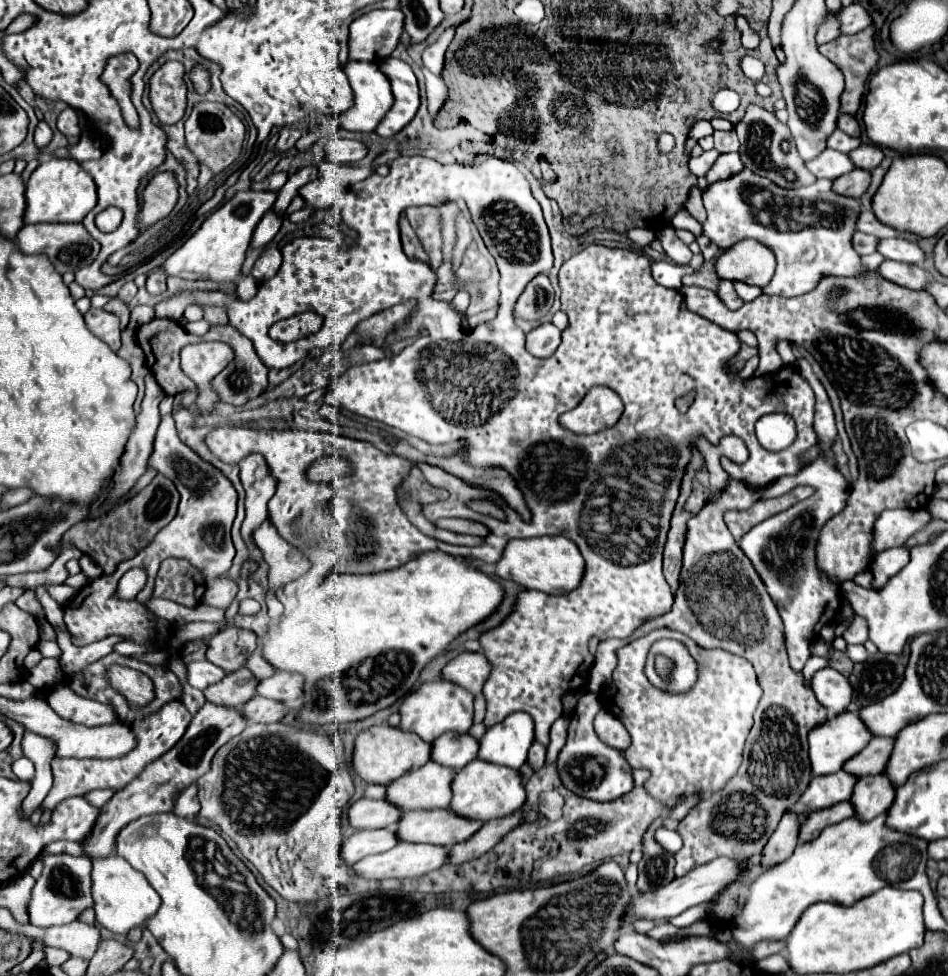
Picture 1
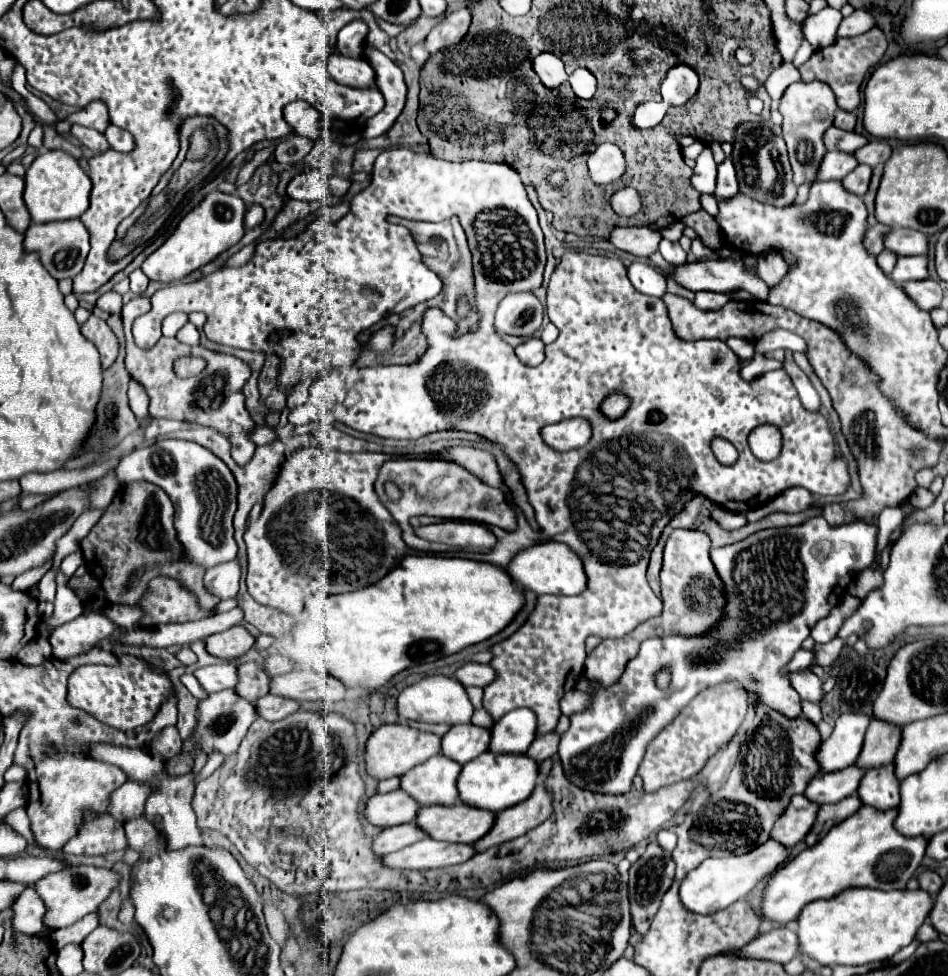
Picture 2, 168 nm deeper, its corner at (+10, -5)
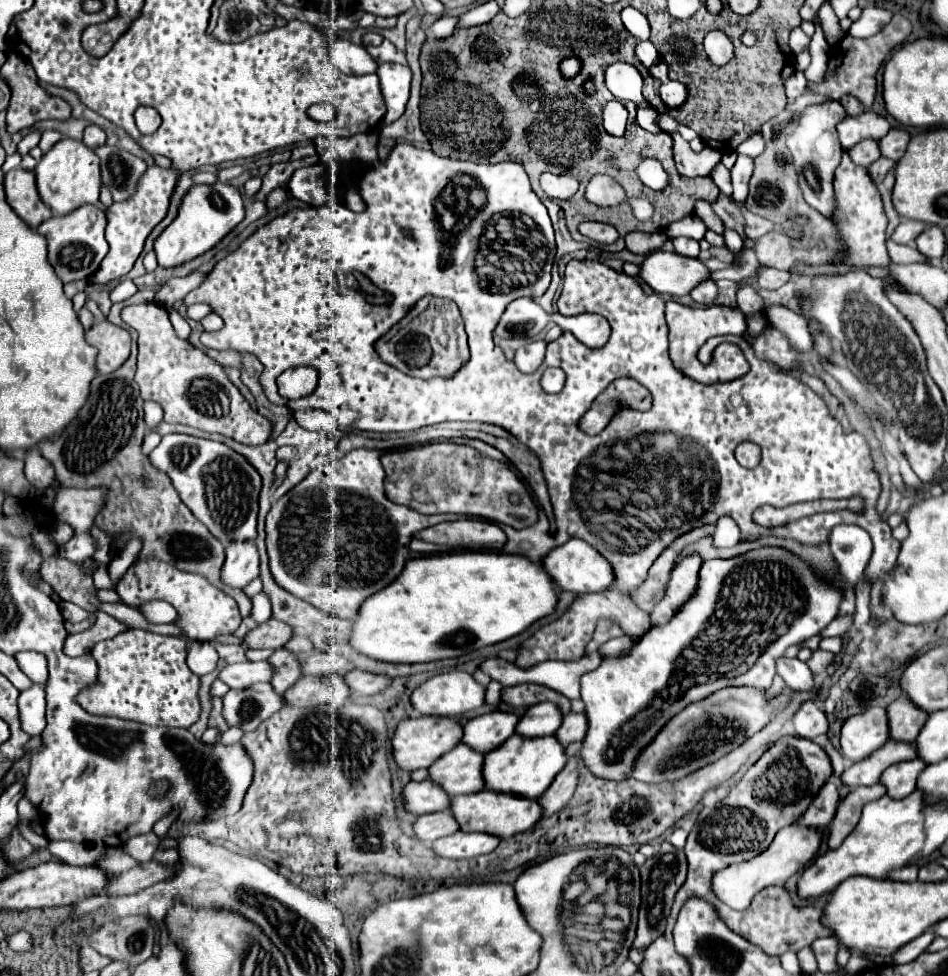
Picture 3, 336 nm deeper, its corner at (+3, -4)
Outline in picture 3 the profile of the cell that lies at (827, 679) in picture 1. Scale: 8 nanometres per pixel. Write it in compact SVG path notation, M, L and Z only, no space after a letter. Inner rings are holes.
M779 657L775 661L777 675L785 681L785 687L793 691L811 691L813 689L813 675L807 663L799 659L789 659L789 657Z

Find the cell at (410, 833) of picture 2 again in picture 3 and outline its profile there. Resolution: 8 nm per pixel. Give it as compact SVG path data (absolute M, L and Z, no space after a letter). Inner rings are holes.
M439 811L439 813L427 813L417 819L413 825L413 831L417 839L433 843L435 839L441 839L445 835L451 835L459 831L459 823L455 823L455 817L451 811Z

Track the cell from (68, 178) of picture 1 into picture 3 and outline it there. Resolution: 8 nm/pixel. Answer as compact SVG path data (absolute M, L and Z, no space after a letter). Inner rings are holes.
M63 137L35 165L35 177L39 195L43 203L51 207L53 215L67 215L81 205L99 203L99 189L101 189L99 157L91 147L85 147L83 141Z

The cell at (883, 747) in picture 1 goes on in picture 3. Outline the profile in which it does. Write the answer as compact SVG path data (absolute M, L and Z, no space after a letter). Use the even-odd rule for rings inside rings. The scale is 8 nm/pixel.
M901 695L897 701L893 701L887 707L887 715L891 739L897 741L915 741L919 731L923 729L923 723L927 721L927 713L919 711L919 707L915 707L915 703L907 699L907 695Z

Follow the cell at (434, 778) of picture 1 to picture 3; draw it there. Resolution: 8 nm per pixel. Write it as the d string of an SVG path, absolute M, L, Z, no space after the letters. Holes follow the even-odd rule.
M459 743L429 767L429 779L439 783L451 797L477 793L485 789L483 757L483 753L471 751L471 747Z

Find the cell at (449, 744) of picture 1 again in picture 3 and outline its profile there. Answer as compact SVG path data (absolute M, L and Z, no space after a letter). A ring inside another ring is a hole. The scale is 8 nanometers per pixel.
M499 709L479 715L479 717L473 717L465 725L463 743L475 751L489 753L515 733L519 719L521 717L517 713L505 713Z

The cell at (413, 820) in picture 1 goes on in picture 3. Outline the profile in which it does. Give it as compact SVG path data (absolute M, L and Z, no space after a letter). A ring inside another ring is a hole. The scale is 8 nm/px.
M483 789L479 793L471 793L471 795L453 797L451 811L461 825L461 831L465 831L465 833L479 831L479 833L497 835L501 839L507 839L515 833L531 829L543 817L543 811L541 811L541 805L537 799L523 799L517 795L497 793L497 791L489 791L489 789Z

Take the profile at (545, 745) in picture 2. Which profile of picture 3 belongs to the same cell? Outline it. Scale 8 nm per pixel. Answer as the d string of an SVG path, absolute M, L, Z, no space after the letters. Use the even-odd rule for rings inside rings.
M569 711L563 719L561 729L555 735L563 745L569 745L571 741L583 741L583 735L587 735L587 715L585 715L585 711L583 713Z

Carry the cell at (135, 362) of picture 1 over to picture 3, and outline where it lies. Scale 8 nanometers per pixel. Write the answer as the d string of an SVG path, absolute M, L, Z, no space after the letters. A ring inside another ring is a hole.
M151 289L138 290L128 300L115 303L107 319L111 323L128 329L132 337L131 354L127 361L109 375L97 375L91 381L91 393L87 403L79 409L79 415L67 425L67 431L59 439L39 443L39 453L53 463L57 481L65 487L105 487L107 499L95 517L95 525L105 533L113 533L119 539L117 547L133 537L143 539L143 551L139 557L159 557L171 565L177 565L181 571L197 569L195 573L205 575L215 587L231 595L241 609L241 617L249 617L251 599L243 589L227 587L221 583L221 567L225 559L225 549L219 539L215 539L203 523L199 523L193 513L183 505L179 493L175 491L171 479L151 465L149 457L141 453L141 443L145 437L145 419L143 419L143 399L139 395L139 385L133 381L138 355L138 333L129 329L119 313L125 305L154 301L155 292Z

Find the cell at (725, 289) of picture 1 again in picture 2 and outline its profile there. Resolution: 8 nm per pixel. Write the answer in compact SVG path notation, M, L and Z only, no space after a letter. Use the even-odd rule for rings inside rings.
M696 292L696 300L694 304L700 310L716 310L722 308L730 298L726 294L718 294L718 292Z

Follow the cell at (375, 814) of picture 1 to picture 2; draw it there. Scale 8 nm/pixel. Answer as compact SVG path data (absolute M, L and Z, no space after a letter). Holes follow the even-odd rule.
M394 790L388 794L376 794L368 798L364 808L364 818L368 824L376 828L388 828L412 822L416 818L416 810L418 804L406 792Z

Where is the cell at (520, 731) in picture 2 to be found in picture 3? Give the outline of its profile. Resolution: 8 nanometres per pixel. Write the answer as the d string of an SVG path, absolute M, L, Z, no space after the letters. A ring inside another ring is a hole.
M537 703L525 711L521 717L515 733L545 737L553 735L563 723L563 713L559 711L557 703Z

